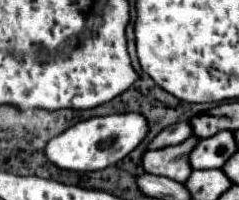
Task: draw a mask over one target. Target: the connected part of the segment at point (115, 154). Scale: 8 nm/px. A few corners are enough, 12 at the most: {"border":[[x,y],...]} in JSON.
{"border":[[138,113],[80,121],[48,141],[58,169],[100,171],[148,133]]}

